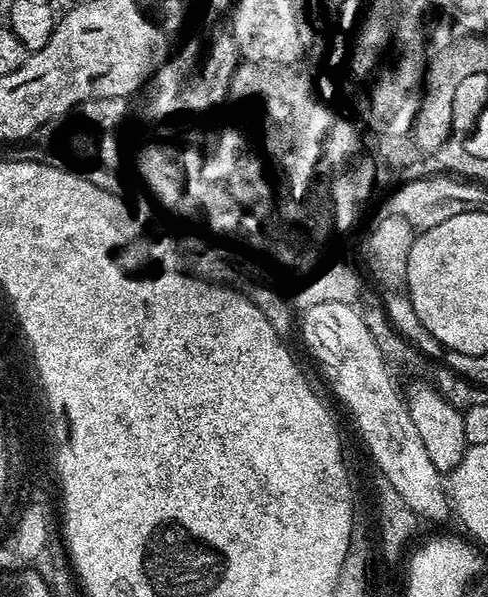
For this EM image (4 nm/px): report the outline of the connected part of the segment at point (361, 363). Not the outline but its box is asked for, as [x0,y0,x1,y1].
[300,303,452,522]

